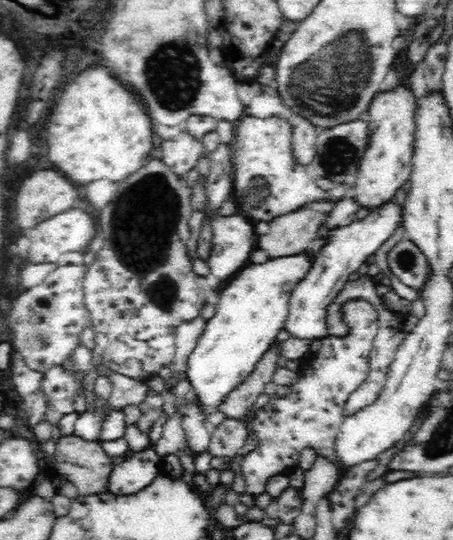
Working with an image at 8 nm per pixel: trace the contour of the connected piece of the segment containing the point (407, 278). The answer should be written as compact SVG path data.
M405 237L389 251L388 266L403 284L418 291L431 273L429 261L423 251L411 239Z

